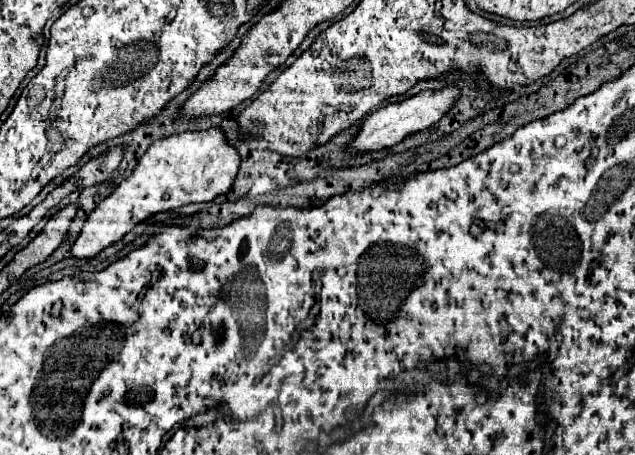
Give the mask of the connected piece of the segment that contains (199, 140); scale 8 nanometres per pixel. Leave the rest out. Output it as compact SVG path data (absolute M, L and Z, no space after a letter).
M218 128L182 132L156 140L140 158L134 172L88 216L80 236L70 248L72 256L94 258L104 248L120 242L136 224L154 214L176 210L192 202L212 202L216 196L228 194L238 174L238 166L240 156Z

